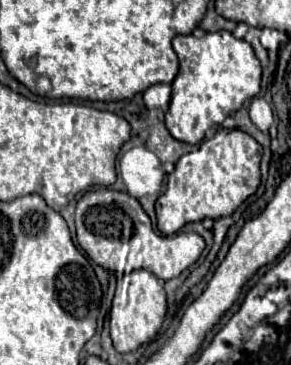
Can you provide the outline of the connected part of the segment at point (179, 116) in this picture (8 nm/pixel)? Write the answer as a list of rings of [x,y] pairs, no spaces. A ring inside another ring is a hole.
[[[204,32],[200,36],[176,36],[172,40],[180,60],[180,70],[172,82],[172,100],[166,112],[166,128],[186,144],[202,142],[212,126],[220,126],[226,116],[234,114],[246,100],[260,92],[262,68],[246,40],[234,38],[230,32]]]

